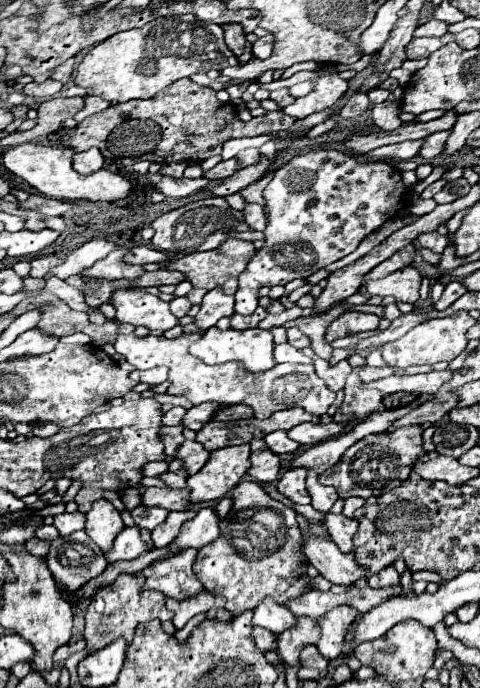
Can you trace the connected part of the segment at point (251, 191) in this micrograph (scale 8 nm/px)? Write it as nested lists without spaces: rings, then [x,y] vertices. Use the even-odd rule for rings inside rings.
[[[267,175],[265,177],[261,177],[259,181],[255,181],[255,183],[251,183],[249,187],[245,187],[243,191],[239,191],[241,195],[243,195],[243,199],[247,201],[247,203],[265,203],[265,197],[263,197],[263,189],[265,189],[265,185],[269,183],[269,179],[267,179]]]

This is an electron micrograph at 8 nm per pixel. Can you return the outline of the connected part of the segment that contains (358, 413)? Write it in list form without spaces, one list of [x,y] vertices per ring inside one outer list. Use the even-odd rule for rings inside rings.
[[[353,369],[353,373],[347,377],[345,385],[345,399],[337,413],[333,415],[333,421],[345,423],[345,421],[363,421],[371,413],[379,411],[383,393],[377,389],[361,389],[361,379],[357,377],[359,369]]]

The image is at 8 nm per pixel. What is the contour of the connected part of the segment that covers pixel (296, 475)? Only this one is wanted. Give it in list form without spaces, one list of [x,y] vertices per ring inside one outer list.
[[[287,469],[277,483],[279,493],[283,493],[293,503],[301,503],[301,505],[311,503],[311,497],[305,487],[305,477],[307,477],[305,469]]]

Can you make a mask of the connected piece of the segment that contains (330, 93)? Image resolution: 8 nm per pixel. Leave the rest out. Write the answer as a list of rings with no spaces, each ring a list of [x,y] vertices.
[[[339,75],[321,77],[315,81],[315,89],[309,95],[295,99],[295,103],[287,105],[283,113],[295,119],[305,119],[315,111],[333,107],[345,95],[345,91],[347,91],[347,81],[343,81]]]

